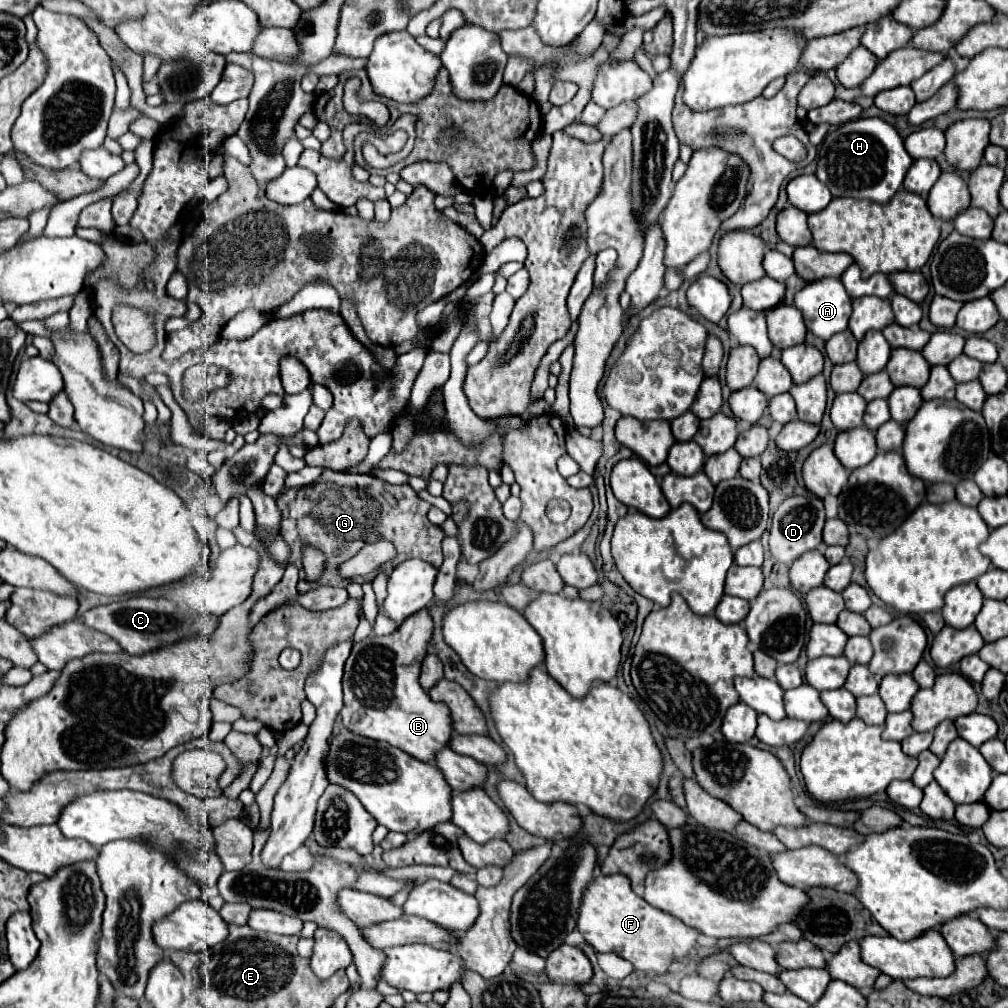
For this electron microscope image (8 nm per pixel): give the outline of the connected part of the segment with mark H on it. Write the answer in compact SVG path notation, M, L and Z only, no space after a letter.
M857 118L837 126L819 146L817 178L831 190L833 196L869 198L873 202L887 202L903 184L913 158L903 146L897 130L881 118Z

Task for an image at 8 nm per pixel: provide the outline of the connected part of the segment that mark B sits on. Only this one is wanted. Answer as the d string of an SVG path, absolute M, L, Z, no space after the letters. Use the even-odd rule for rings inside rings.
M427 610L415 612L389 636L367 636L361 642L353 644L351 656L347 658L347 672L345 672L345 706L341 710L343 726L355 734L367 736L371 740L387 742L417 760L431 762L435 752L443 748L451 736L449 724L449 708L441 702L433 702L429 694L419 686L419 666L421 656L427 652L427 644L431 638L433 620Z

